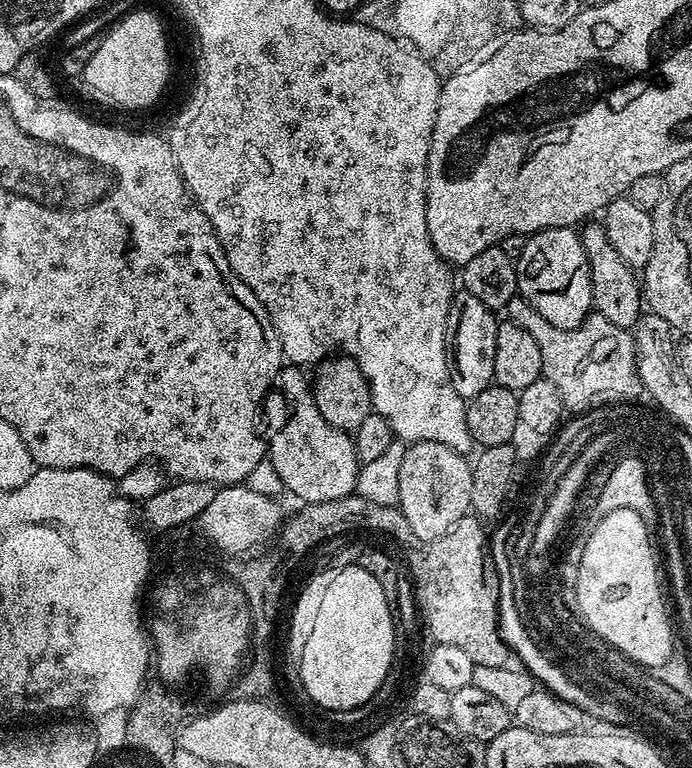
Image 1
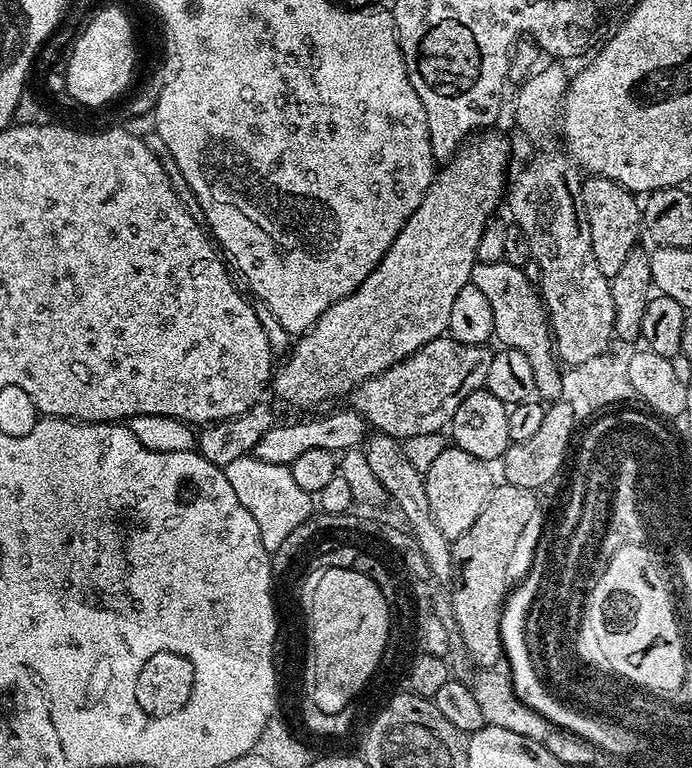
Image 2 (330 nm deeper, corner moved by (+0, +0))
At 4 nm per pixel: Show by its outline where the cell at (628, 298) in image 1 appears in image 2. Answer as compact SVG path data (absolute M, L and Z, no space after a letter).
M589 175L580 185L580 203L584 206L584 213L590 226L590 246L594 250L594 262L598 262L598 270L611 278L622 267L622 262L629 257L630 251L638 247L638 241L642 236L642 204L633 193L623 188L618 182L614 182L605 176Z

